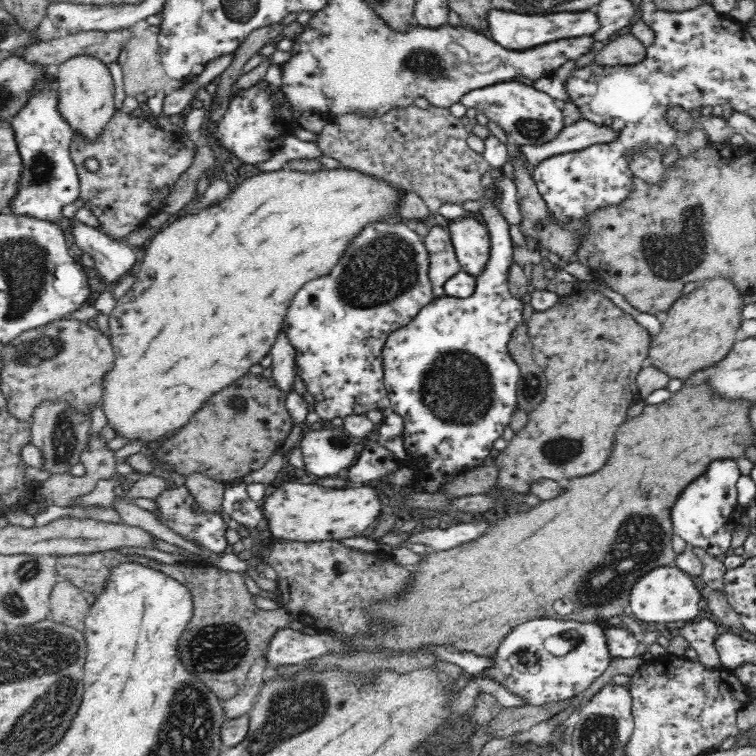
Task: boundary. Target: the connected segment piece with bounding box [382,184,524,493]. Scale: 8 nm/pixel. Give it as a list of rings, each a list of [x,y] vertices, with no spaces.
[[[493,184],[485,188],[484,197],[479,200],[481,206],[482,217],[485,220],[486,228],[490,235],[490,256],[486,268],[476,276],[476,288],[474,294],[466,298],[448,297],[442,295],[441,297],[433,297],[433,299],[424,308],[418,311],[418,314],[406,326],[401,326],[397,331],[388,335],[386,343],[382,352],[383,368],[384,368],[384,384],[386,391],[388,391],[388,398],[391,402],[390,411],[402,417],[404,421],[402,439],[404,439],[405,451],[403,456],[416,460],[416,471],[414,472],[414,481],[410,488],[426,491],[426,493],[440,493],[446,483],[449,483],[452,478],[456,478],[458,474],[466,474],[472,468],[479,467],[482,464],[490,462],[490,450],[495,440],[498,440],[504,432],[504,428],[510,424],[510,416],[515,412],[517,407],[517,382],[520,376],[520,368],[509,355],[509,340],[511,339],[512,331],[522,323],[522,310],[524,308],[524,301],[514,297],[510,292],[507,276],[509,275],[509,268],[514,263],[513,257],[513,241],[510,237],[509,225],[504,217],[500,214],[497,207],[495,207],[495,199],[499,194],[495,192]]]

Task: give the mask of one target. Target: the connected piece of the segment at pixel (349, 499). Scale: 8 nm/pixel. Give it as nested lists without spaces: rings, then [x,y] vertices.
[[[290,479],[289,481],[283,483],[278,488],[272,488],[272,490],[268,493],[268,495],[263,499],[263,503],[260,505],[260,509],[262,511],[263,517],[268,522],[267,536],[273,536],[276,538],[284,538],[284,540],[288,541],[298,541],[300,543],[310,543],[310,542],[320,542],[325,540],[341,540],[343,538],[354,538],[354,536],[362,536],[364,532],[366,532],[366,528],[370,523],[374,520],[378,519],[380,516],[380,494],[376,496],[374,494],[375,489],[366,488],[368,484],[364,484],[362,488],[346,488],[346,490],[338,490],[338,489],[329,489],[324,486],[317,485],[315,482],[311,482],[308,480],[302,480],[297,482],[296,480]]]

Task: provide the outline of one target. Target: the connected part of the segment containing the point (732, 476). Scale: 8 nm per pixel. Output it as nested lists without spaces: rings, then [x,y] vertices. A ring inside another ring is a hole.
[[[713,460],[702,476],[696,478],[683,488],[678,495],[674,506],[670,508],[673,534],[678,534],[686,541],[688,548],[703,548],[712,556],[726,556],[732,542],[734,529],[739,528],[740,522],[734,518],[734,512],[738,508],[737,481],[740,478],[740,470],[736,460]]]

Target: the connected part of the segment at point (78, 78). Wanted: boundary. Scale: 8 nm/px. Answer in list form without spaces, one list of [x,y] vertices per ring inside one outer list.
[[[92,55],[73,56],[66,62],[55,66],[57,73],[58,111],[70,123],[74,134],[87,140],[98,140],[99,134],[108,124],[115,111],[114,79],[109,66]]]

